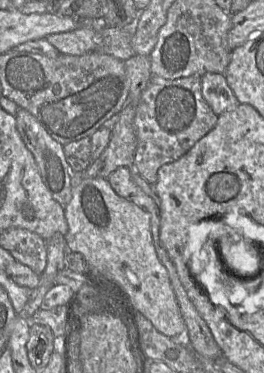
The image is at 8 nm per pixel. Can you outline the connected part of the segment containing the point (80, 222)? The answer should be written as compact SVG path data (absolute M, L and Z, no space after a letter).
M82 174L73 177L72 198L65 206L68 232L64 238L68 251L83 255L90 274L99 274L107 279L131 304L134 310L143 314L162 334L171 338L184 338L187 326L181 314L168 271L159 260L151 232L151 216L143 208L119 196L108 179L86 178Z

